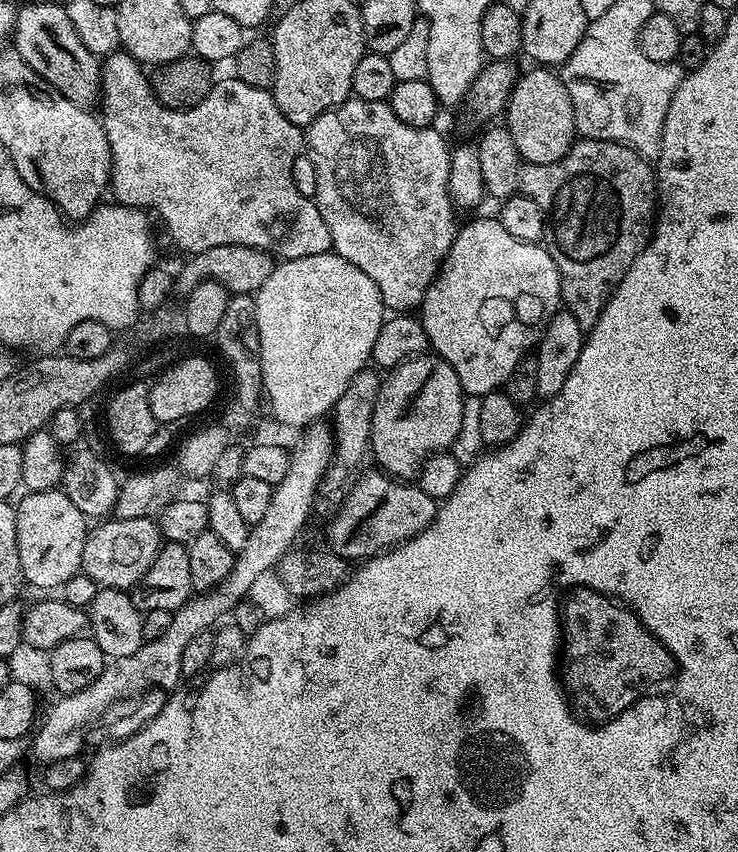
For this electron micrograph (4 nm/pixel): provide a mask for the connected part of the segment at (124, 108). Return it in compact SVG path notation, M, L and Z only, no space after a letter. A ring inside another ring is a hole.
M117 50L112 55L103 57L102 60L99 108L101 112L99 112L99 115L102 117L104 133L108 139L109 150L112 155L110 192L111 195L116 195L113 196L115 203L124 204L127 208L151 210L153 213L156 211L160 215L161 222L164 223L165 230L168 231L169 238L184 251L184 254L210 250L210 246L250 246L267 252L273 258L293 260L310 254L322 254L331 249L332 239L326 222L319 218L300 220L299 214L296 213L300 208L300 188L296 185L295 174L292 173L296 168L296 160L294 157L288 156L287 130L289 131L289 123L286 114L282 114L282 110L278 110L276 100L269 89L250 86L235 78L229 78L229 80L217 79L206 98L203 98L202 102L198 102L193 108L170 109L165 107L156 97L145 65L137 62L129 52ZM204 196L224 196L224 204L204 204Z

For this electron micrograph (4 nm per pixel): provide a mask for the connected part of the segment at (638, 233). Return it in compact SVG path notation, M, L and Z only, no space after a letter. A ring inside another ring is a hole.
M580 138L573 143L571 150L565 156L558 158L558 162L550 162L549 164L521 163L520 192L523 195L534 198L534 202L538 202L538 206L542 206L542 210L544 211L546 228L550 233L550 239L547 241L546 247L560 271L560 299L563 307L570 314L574 314L574 319L578 322L580 328L591 330L598 322L598 318L602 314L606 302L612 296L612 292L622 282L626 270L630 270L634 258L638 258L638 254L642 254L642 250L648 245L649 240L654 235L654 217L658 211L658 197L656 195L656 173L653 165L645 160L643 156L639 156L629 145L615 144L612 140Z

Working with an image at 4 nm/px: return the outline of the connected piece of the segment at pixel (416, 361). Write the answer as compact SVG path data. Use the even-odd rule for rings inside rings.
M421 354L404 360L383 377L378 390L372 419L371 459L376 459L381 464L377 465L393 478L415 481L425 458L447 453L458 438L465 399L454 366L441 356Z

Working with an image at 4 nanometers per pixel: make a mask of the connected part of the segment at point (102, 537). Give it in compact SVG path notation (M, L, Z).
M108 518L97 524L100 525L96 529L93 527L84 539L80 571L94 578L100 588L135 589L143 581L162 547L159 523L152 518Z

